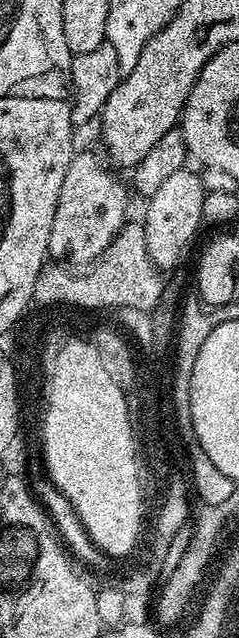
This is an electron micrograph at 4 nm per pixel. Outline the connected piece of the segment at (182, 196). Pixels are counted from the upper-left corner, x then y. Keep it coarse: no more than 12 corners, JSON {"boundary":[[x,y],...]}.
{"boundary":[[189,167],[153,193],[143,216],[147,255],[175,268],[203,225],[206,191]]}

